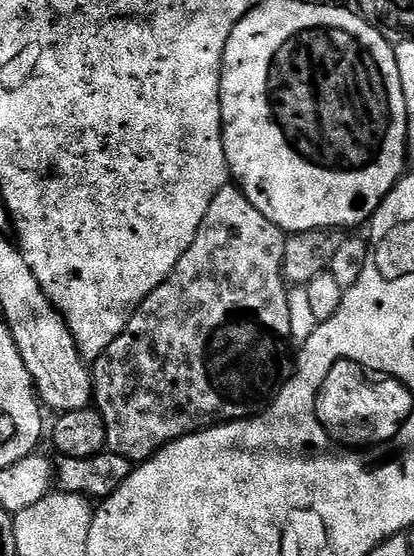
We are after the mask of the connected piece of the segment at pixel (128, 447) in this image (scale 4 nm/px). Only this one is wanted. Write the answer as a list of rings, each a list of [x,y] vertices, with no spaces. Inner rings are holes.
[[[227,182],[220,194],[212,198],[212,206],[208,206],[208,214],[204,214],[204,222],[200,222],[200,230],[192,246],[188,246],[188,250],[184,250],[184,258],[176,262],[176,270],[172,270],[170,277],[135,310],[126,324],[126,329],[112,342],[112,346],[108,346],[108,350],[104,350],[97,360],[93,361],[93,403],[104,418],[106,446],[109,451],[120,454],[131,462],[149,460],[165,444],[187,436],[190,432],[200,432],[216,424],[228,424],[231,420],[248,420],[270,407],[271,400],[278,395],[296,364],[295,357],[290,357],[290,335],[294,332],[294,320],[290,317],[290,296],[286,293],[288,281],[282,274],[287,239],[287,233],[277,228],[267,216],[260,214],[260,210],[256,210],[256,206],[248,202],[237,184]]]

